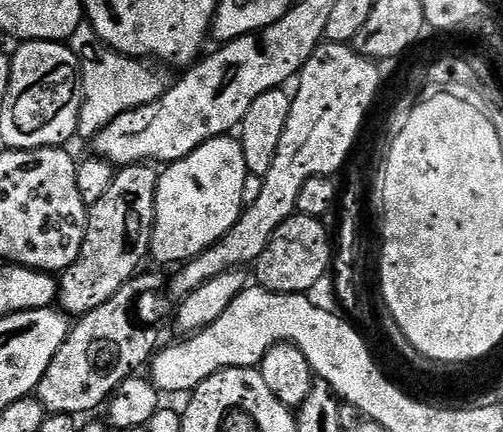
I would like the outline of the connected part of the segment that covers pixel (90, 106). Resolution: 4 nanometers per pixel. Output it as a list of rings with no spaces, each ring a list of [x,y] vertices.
[[[86,21],[72,33],[69,46],[79,58],[79,73],[83,77],[83,104],[78,134],[84,135],[87,141],[94,140],[97,132],[126,111],[157,101],[168,89],[169,79],[161,72],[154,71],[151,68],[154,66],[115,51]]]

